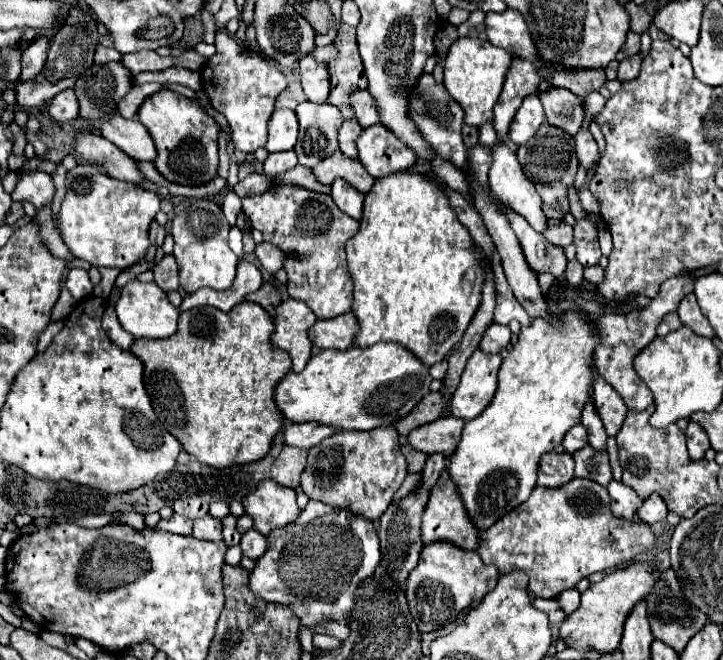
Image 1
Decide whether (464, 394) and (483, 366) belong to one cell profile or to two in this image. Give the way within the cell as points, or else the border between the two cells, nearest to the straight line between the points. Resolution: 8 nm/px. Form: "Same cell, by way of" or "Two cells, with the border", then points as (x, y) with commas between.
Same cell, by way of (474, 380)

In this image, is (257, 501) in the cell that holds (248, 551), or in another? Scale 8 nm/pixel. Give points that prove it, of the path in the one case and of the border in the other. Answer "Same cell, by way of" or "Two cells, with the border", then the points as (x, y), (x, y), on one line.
Two cells, with the border (253, 528), (255, 528), (259, 533), (265, 534), (267, 536)

